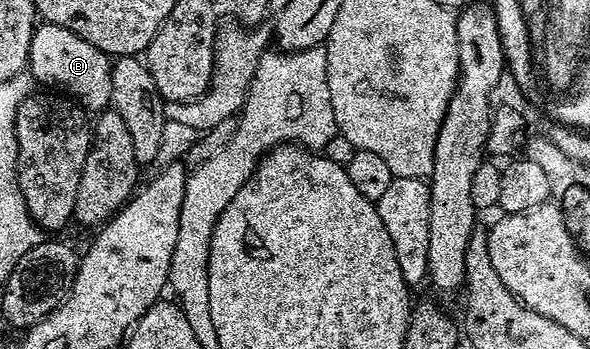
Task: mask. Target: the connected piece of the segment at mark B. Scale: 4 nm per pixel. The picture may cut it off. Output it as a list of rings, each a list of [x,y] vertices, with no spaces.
[[[44,22],[32,31],[27,69],[33,79],[39,85],[40,82],[44,85],[41,87],[51,88],[75,100],[85,111],[103,112],[109,109],[112,100],[112,63],[113,59],[94,48],[94,44],[58,24]]]

